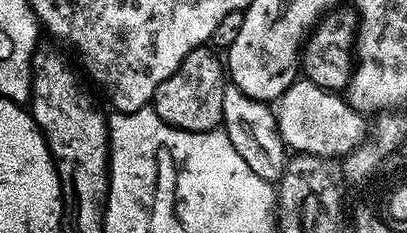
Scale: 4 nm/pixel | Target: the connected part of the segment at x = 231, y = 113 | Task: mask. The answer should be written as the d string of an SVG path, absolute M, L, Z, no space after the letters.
M233 82L227 83L224 90L224 114L221 127L232 138L232 146L236 146L240 158L252 166L255 174L260 178L276 182L284 174L288 159L288 149L278 132L278 117L275 109L265 100L257 100L244 90L240 90Z

